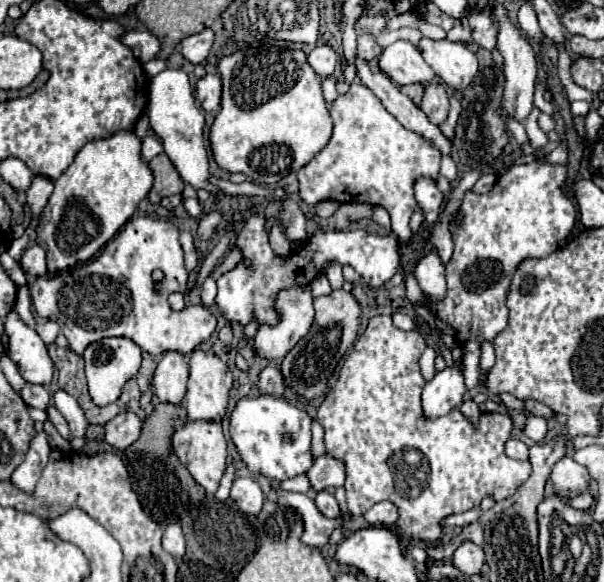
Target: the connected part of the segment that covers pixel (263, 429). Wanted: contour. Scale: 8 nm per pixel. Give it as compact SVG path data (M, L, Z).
M272 395L240 397L230 417L230 437L238 449L240 459L252 473L264 475L270 481L286 481L308 473L314 463L314 455L310 451L310 423L312 417L286 399Z

